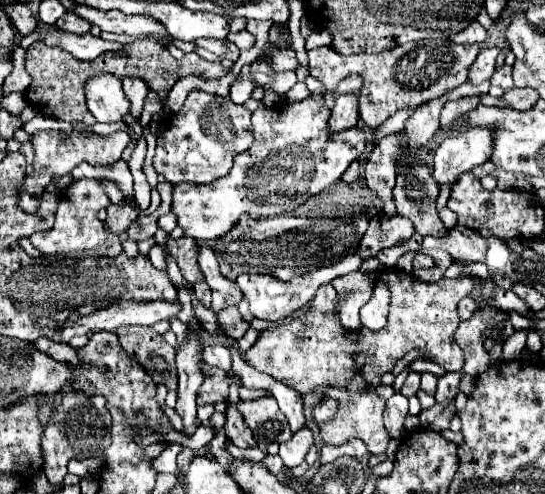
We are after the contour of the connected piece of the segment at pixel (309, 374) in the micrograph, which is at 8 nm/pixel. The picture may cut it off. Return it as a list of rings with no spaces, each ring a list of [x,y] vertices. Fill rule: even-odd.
[[[389,269],[389,271],[377,273],[377,281],[383,281],[391,293],[387,325],[381,331],[369,331],[365,327],[361,327],[359,331],[345,329],[341,325],[337,309],[335,309],[337,307],[337,291],[329,283],[329,285],[319,287],[319,291],[313,299],[313,305],[305,315],[301,315],[299,319],[295,319],[291,323],[261,331],[257,343],[247,351],[247,363],[253,369],[263,371],[289,387],[295,385],[301,395],[315,393],[321,401],[325,401],[325,399],[337,401],[337,413],[329,421],[329,429],[319,429],[321,439],[325,443],[341,445],[351,437],[359,437],[367,445],[369,453],[373,453],[373,455],[385,453],[387,445],[389,445],[389,433],[385,431],[385,425],[383,425],[385,399],[377,397],[377,393],[375,393],[375,389],[381,385],[379,377],[387,371],[393,371],[395,363],[399,359],[403,359],[403,355],[409,353],[411,349],[429,351],[435,357],[435,361],[439,361],[439,365],[443,365],[447,371],[459,371],[463,367],[465,359],[463,359],[461,347],[457,343],[453,343],[453,333],[459,327],[457,303],[463,297],[467,297],[473,289],[471,279],[441,279],[437,283],[427,283],[427,281],[421,281],[413,275],[409,275],[409,273],[403,273],[401,269]]]

